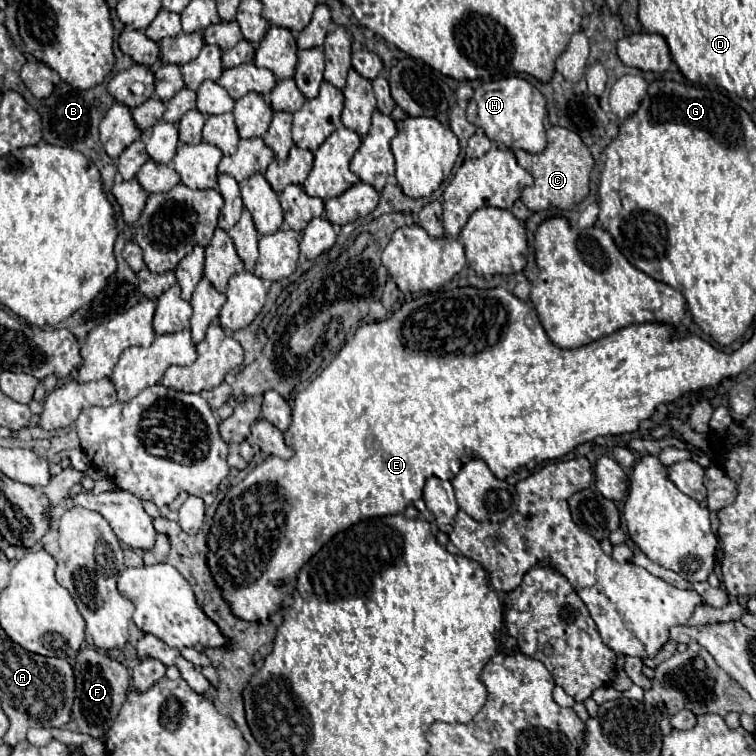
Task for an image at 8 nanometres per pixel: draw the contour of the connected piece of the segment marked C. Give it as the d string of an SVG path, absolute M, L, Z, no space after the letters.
M551 127L547 131L547 149L539 155L531 155L527 151L515 151L515 157L519 165L529 171L535 179L533 187L523 189L521 201L529 207L529 211L545 211L545 209L559 209L559 211L571 211L575 209L589 193L589 182L594 159L585 147L585 143L579 139L575 131L569 131L565 127Z

